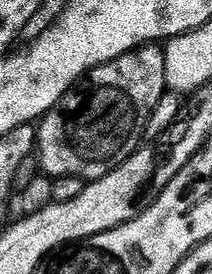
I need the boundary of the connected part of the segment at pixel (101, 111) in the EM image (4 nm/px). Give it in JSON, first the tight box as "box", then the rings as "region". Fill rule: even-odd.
{"box":[37,46,168,180],"region":[[[136,46],[117,60],[89,70],[67,95],[44,114],[37,126],[37,158],[44,175],[52,179],[77,176],[94,180],[113,172],[144,145],[147,121],[168,93],[164,47]]]}

